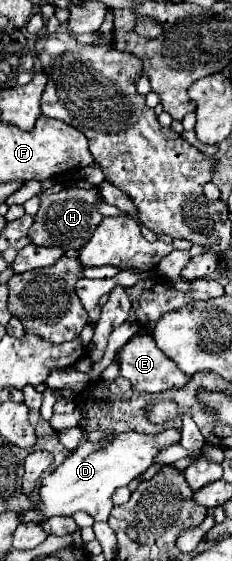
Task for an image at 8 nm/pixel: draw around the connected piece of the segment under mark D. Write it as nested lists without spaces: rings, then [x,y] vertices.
[[[165,429],[157,435],[143,435],[143,433],[123,433],[113,435],[109,443],[101,449],[93,451],[93,445],[79,445],[55,471],[41,479],[39,487],[39,501],[35,507],[25,509],[19,519],[23,523],[45,523],[55,515],[73,515],[77,511],[89,513],[95,521],[107,521],[113,509],[113,493],[119,487],[129,485],[137,479],[143,471],[147,471],[161,449],[169,445],[177,445],[181,441],[181,429]]]

